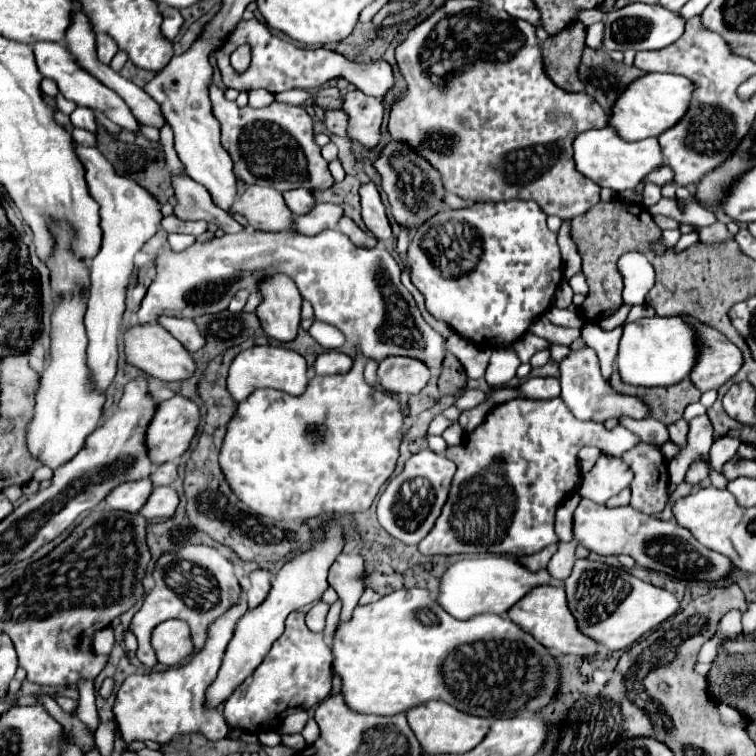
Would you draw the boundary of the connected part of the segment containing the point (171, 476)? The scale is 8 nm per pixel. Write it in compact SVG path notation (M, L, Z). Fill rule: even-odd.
M169 463L157 467L157 469L153 471L153 475L149 475L149 479L151 479L151 483L153 483L155 487L171 485L171 483L175 481L175 477L177 477L177 469L175 469L175 465L169 465Z

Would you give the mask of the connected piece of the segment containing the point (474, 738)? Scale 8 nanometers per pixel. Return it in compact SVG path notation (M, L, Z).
M429 701L421 703L417 707L411 707L407 711L409 727L415 733L417 741L421 743L423 751L427 755L439 755L439 753L465 753L471 751L489 731L489 721L483 717L467 715L443 701Z

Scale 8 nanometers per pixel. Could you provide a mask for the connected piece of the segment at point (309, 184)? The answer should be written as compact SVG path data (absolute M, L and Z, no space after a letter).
M217 85L209 87L213 115L221 123L221 143L233 159L233 173L247 185L273 187L291 191L303 187L307 191L325 191L333 187L333 175L321 157L321 147L313 141L313 121L303 107L273 101L263 109L239 107L227 101Z

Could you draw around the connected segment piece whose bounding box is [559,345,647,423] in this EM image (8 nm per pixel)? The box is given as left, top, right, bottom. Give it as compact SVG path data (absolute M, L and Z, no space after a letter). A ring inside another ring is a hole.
M581 347L577 351L571 351L561 363L561 399L565 401L565 405L569 407L569 411L573 411L573 415L577 419L593 419L593 421L605 421L609 417L621 417L621 415L629 415L635 419L645 419L647 417L647 407L637 399L637 397L627 397L627 395L619 395L609 383L603 381L601 373L599 373L599 359L597 353L591 347Z

